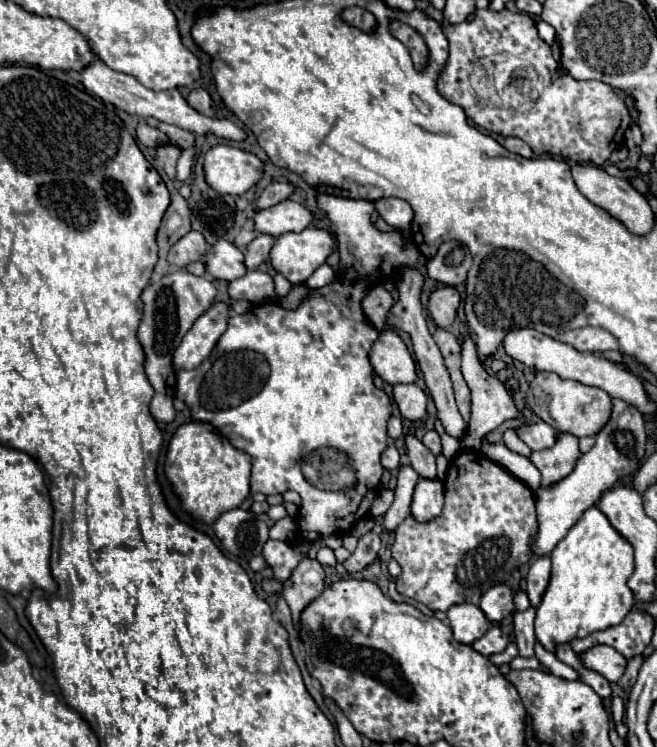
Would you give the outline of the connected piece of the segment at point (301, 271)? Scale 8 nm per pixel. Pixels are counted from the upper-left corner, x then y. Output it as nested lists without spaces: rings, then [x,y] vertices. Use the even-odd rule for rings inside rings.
[[[307,227],[301,233],[279,235],[269,257],[277,273],[285,275],[293,285],[299,285],[327,261],[333,247],[333,237],[327,231]]]

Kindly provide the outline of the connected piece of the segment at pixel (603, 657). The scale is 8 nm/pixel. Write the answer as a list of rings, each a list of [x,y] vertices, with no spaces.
[[[595,645],[589,651],[577,653],[577,657],[581,659],[583,667],[597,671],[607,681],[617,681],[627,667],[627,659],[609,645]]]

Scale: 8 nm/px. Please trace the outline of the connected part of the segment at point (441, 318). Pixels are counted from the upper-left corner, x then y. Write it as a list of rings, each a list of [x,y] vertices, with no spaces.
[[[439,287],[437,291],[431,293],[427,309],[437,327],[447,327],[453,323],[459,303],[461,303],[461,295],[455,287]]]

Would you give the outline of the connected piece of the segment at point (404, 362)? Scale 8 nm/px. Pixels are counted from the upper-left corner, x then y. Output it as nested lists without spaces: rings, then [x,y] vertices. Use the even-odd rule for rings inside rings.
[[[391,329],[379,333],[369,351],[369,363],[373,371],[389,385],[413,383],[417,379],[413,357],[409,355],[401,337]]]

